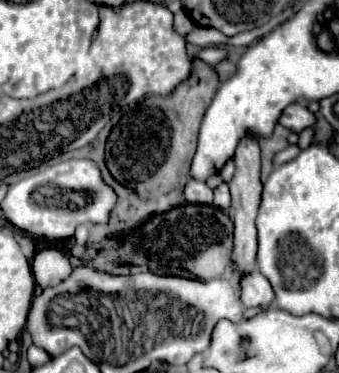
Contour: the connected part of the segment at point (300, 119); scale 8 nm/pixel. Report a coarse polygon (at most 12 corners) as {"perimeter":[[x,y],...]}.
{"perimeter":[[293,103],[279,123],[301,133],[313,127],[315,115],[303,103]]}

